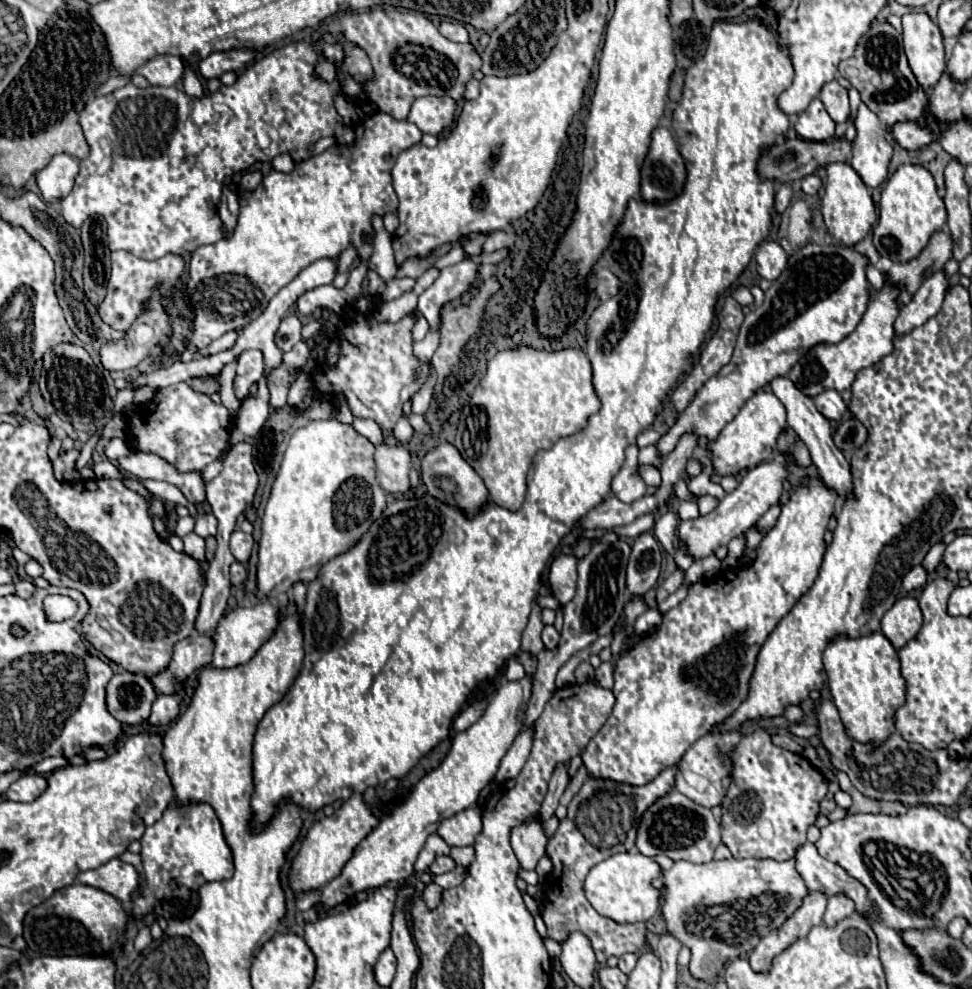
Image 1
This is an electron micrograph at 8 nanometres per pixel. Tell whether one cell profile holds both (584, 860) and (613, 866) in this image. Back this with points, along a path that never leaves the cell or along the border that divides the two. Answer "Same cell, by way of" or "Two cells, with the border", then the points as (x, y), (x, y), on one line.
Two cells, with the border (636, 851), (619, 852), (594, 865), (586, 875), (583, 888), (586, 899), (601, 916), (613, 919), (616, 923), (620, 923), (620, 925), (645, 922)

